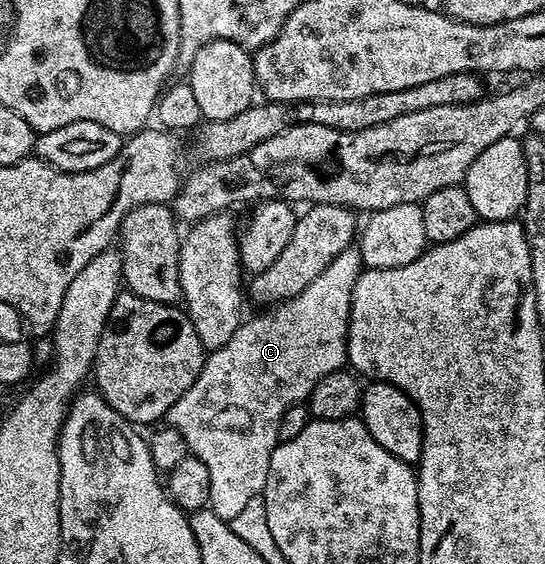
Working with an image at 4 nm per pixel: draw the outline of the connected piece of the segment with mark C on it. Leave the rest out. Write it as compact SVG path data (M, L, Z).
M348 248L334 258L330 265L300 294L294 295L286 301L281 301L275 307L261 312L264 313L261 317L256 317L253 321L246 322L245 325L237 324L232 330L230 343L226 343L226 347L222 347L221 349L211 350L205 356L202 371L198 375L198 379L194 379L190 391L186 391L186 395L182 395L174 403L174 407L170 407L166 418L167 424L171 428L177 429L182 435L182 439L186 439L189 454L202 459L202 463L206 463L206 471L210 471L210 499L208 500L208 504L224 521L231 523L246 508L246 503L250 503L250 499L263 494L267 471L270 468L271 453L274 452L280 441L278 423L282 419L282 415L286 415L286 411L290 406L307 402L308 396L312 394L314 387L318 383L318 379L322 379L326 375L345 368L348 360L348 320L350 319L350 307L352 306L352 296L354 295L354 283L358 283L361 272L362 260L359 248Z

